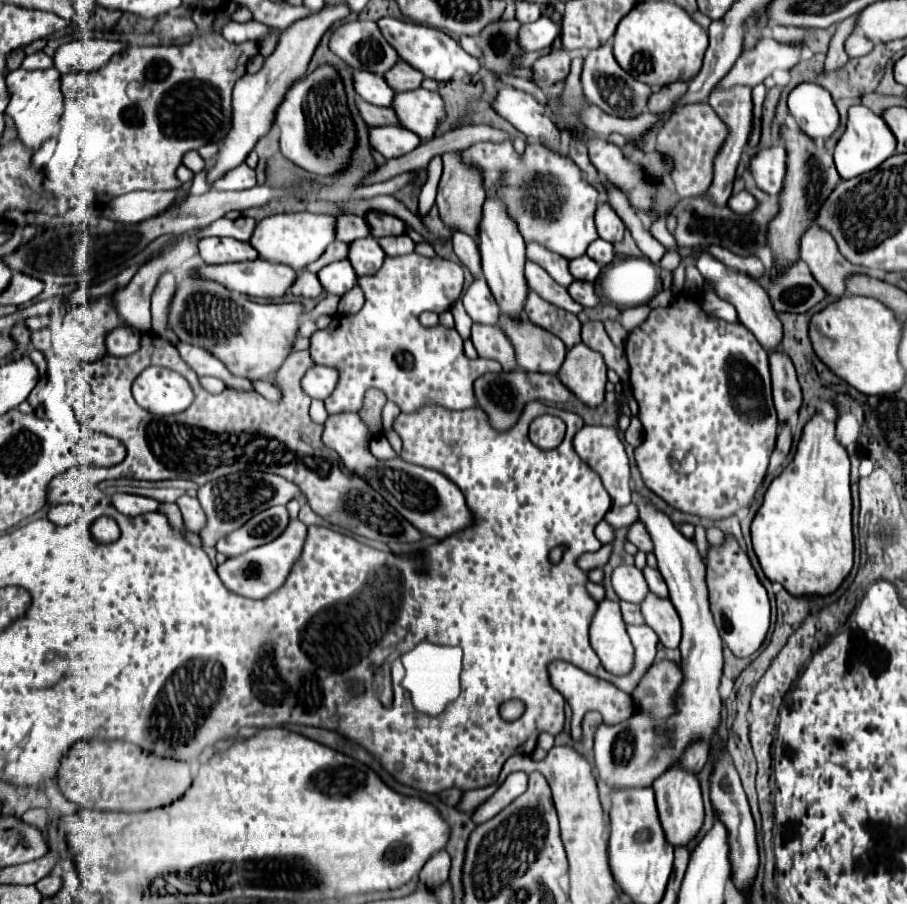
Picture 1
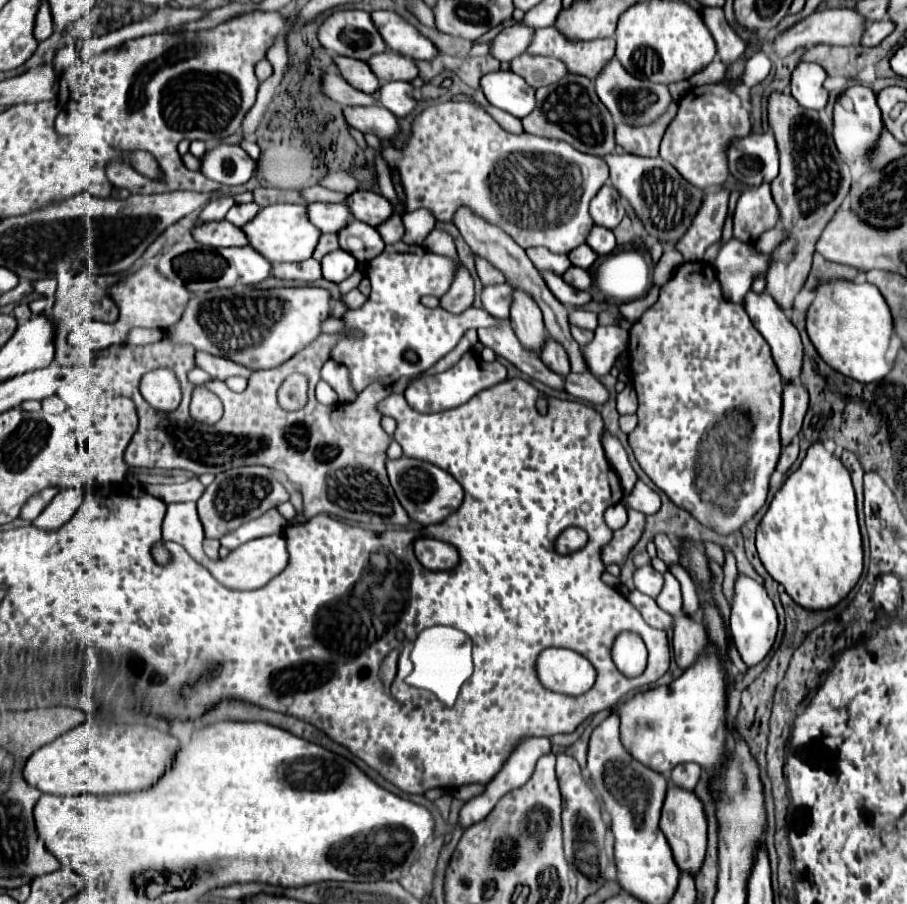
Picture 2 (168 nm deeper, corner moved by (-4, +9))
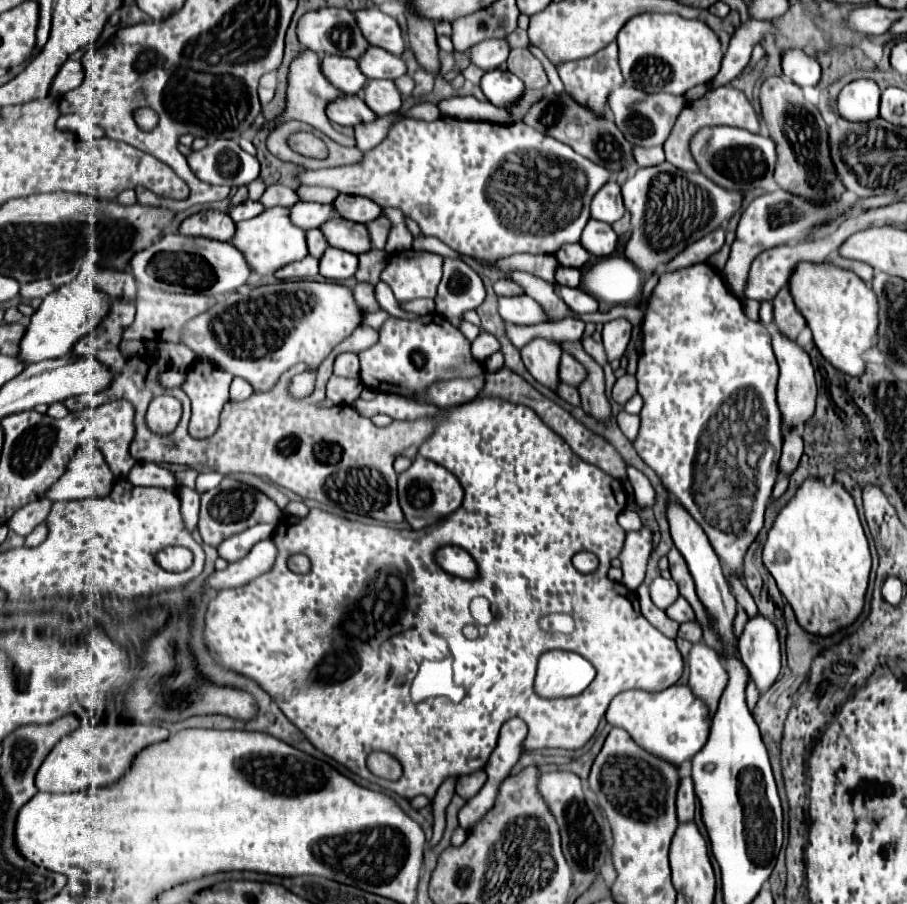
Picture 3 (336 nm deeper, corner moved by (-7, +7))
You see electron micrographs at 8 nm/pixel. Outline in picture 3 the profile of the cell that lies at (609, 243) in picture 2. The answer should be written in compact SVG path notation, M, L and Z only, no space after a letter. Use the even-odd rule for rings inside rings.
M589 219L589 225L583 229L581 245L595 257L611 255L617 247L617 235L611 229L609 223L601 223L595 219Z

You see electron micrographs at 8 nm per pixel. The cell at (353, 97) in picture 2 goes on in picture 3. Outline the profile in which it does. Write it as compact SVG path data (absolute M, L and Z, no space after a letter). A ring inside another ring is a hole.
M305 49L293 63L291 63L291 71L289 71L289 87L287 87L287 109L285 115L281 115L281 121L289 121L289 119L297 119L303 123L313 125L315 129L327 133L327 115L325 109L331 101L335 101L337 97L341 97L341 91L337 87L331 85L331 81L323 75L321 71L321 61L317 57L317 53Z

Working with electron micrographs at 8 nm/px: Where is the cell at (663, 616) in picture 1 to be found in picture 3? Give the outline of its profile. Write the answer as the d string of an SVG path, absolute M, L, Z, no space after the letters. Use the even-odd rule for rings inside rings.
M703 641L693 643L687 657L687 667L691 691L709 705L711 713L715 713L721 691L727 685L727 673L717 651L709 649L709 645L705 645Z

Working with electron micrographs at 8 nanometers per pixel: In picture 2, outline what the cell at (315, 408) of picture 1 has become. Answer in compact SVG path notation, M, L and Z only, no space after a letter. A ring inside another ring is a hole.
M320 381L320 383L316 385L316 397L318 397L318 401L324 403L324 405L334 405L334 403L338 403L336 391L334 391L326 381Z

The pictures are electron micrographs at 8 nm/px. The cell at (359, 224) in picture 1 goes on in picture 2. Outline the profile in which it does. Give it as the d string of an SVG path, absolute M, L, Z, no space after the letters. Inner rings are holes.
M308 203L306 215L322 233L336 233L348 223L350 209L346 203Z

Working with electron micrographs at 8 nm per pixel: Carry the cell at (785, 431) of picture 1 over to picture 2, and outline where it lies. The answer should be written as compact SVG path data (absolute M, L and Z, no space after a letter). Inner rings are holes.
M796 436L792 443L782 450L776 466L776 470L779 473L785 474L796 461L800 450L799 443L800 439Z

